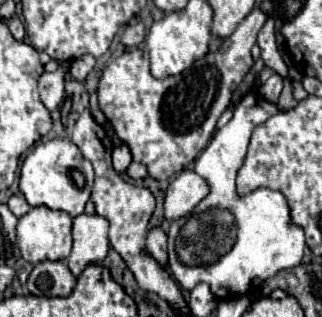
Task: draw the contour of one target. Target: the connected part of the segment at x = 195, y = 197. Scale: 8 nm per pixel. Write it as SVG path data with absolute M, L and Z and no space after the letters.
M192 169L182 171L166 187L164 217L168 221L174 221L174 219L188 215L200 203L200 199L204 199L206 195L208 195L206 181Z

